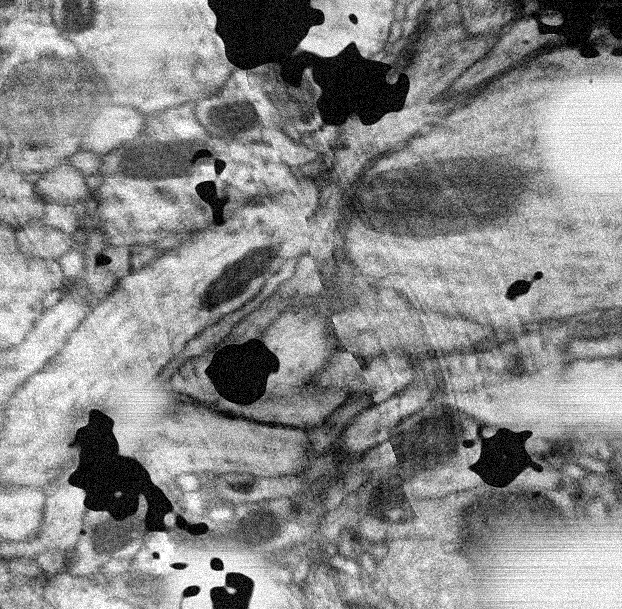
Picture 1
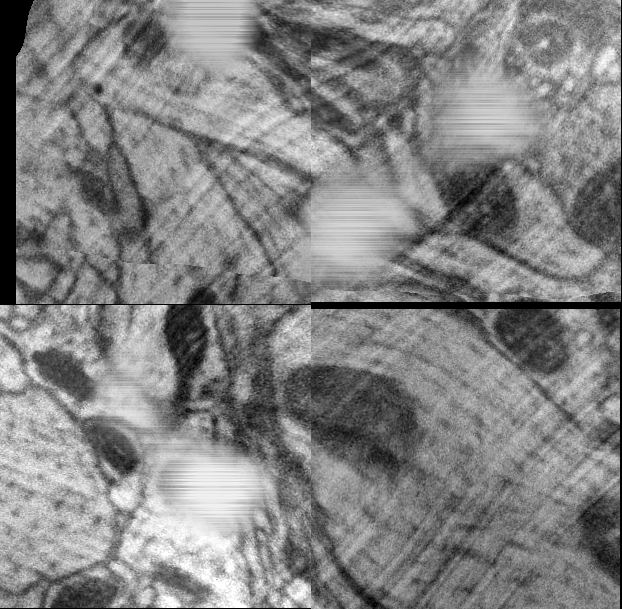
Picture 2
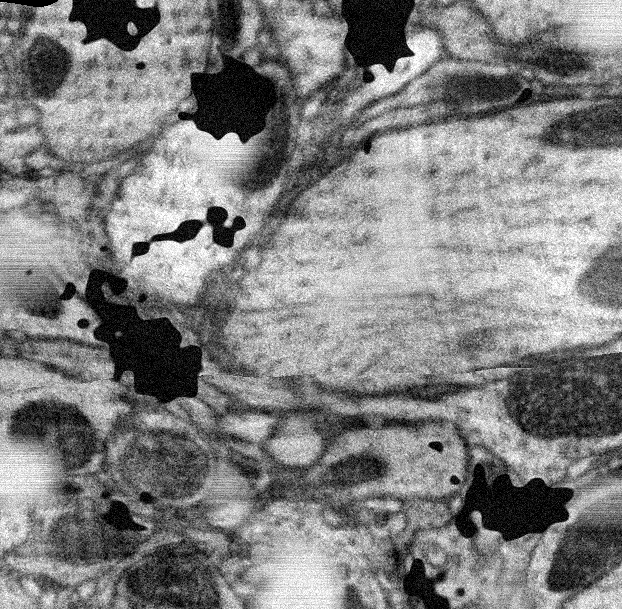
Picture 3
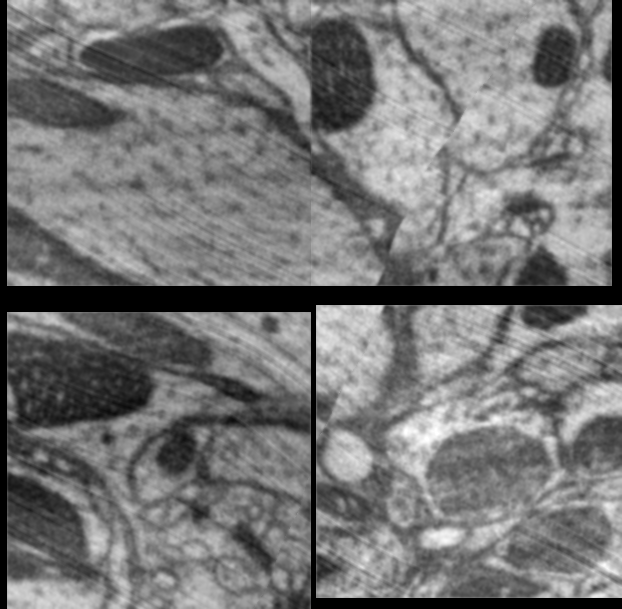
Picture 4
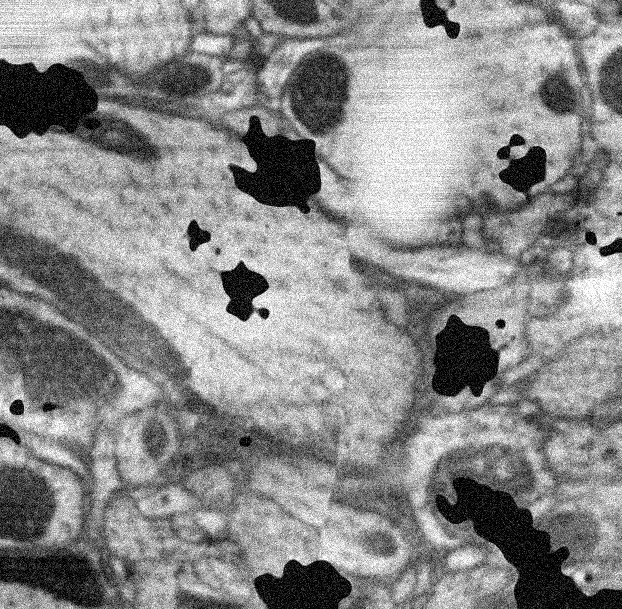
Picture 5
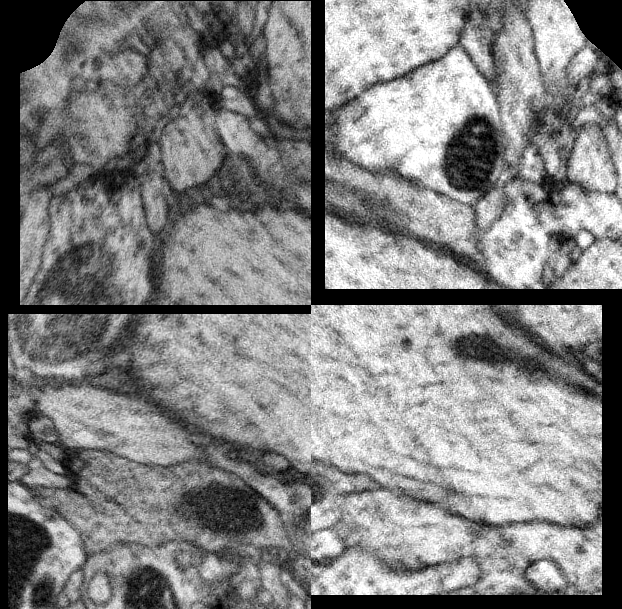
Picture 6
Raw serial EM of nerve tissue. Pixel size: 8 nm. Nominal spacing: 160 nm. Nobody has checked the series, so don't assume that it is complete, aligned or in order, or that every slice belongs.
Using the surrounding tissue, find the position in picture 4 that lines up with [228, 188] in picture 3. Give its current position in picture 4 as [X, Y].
[367, 144]

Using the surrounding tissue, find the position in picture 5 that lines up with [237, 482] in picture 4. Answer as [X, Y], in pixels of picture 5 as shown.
[216, 491]

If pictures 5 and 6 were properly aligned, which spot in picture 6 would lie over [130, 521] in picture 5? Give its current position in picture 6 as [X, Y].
[258, 592]

